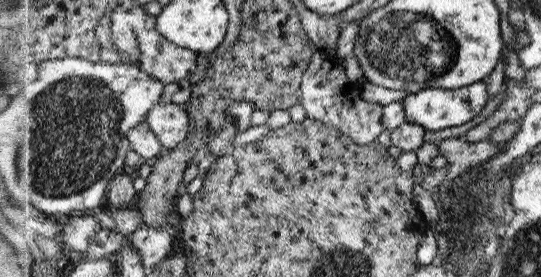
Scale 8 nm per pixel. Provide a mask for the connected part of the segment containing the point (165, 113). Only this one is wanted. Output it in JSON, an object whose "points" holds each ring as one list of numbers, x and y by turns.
{"points":[[163,100,149,113,148,121,167,150,185,142,191,132,192,115,187,112,180,104]]}

